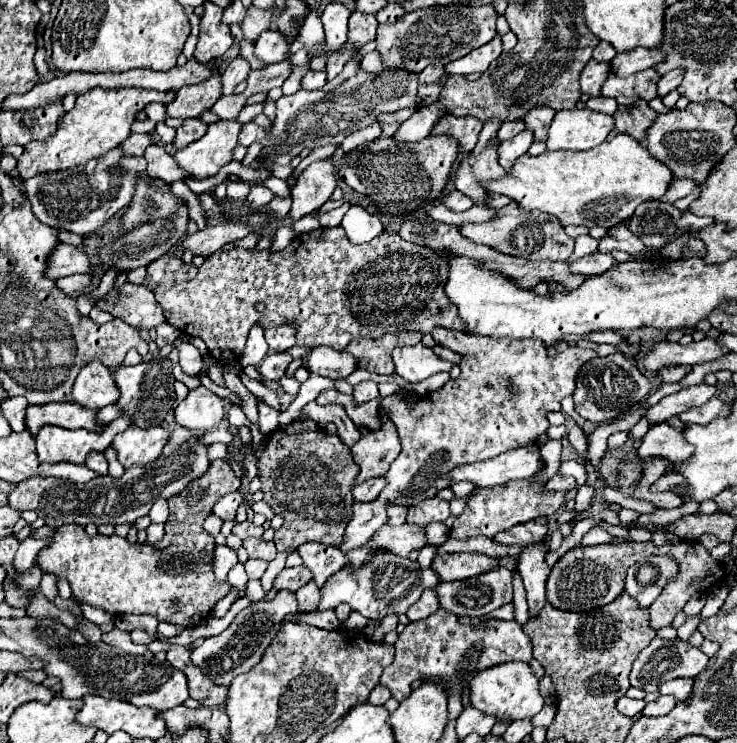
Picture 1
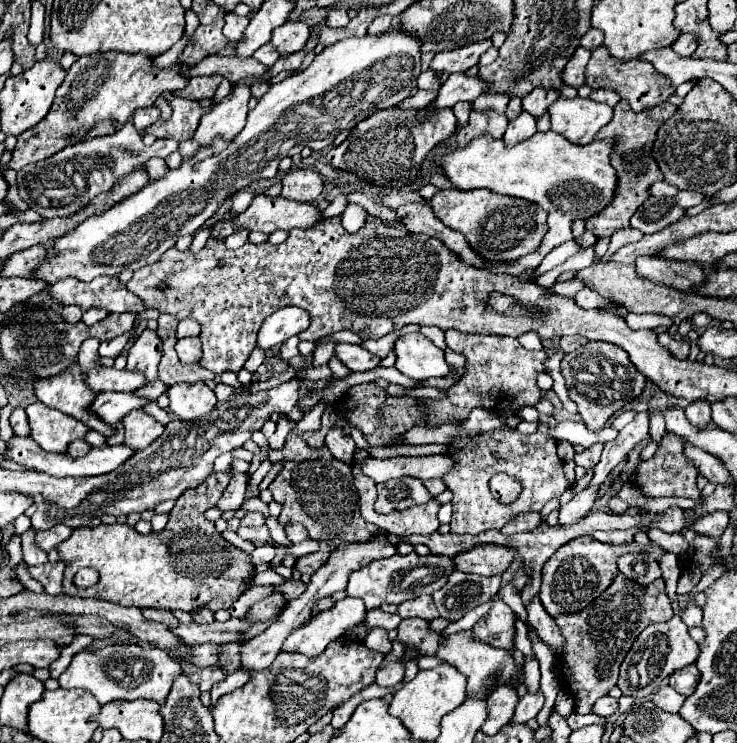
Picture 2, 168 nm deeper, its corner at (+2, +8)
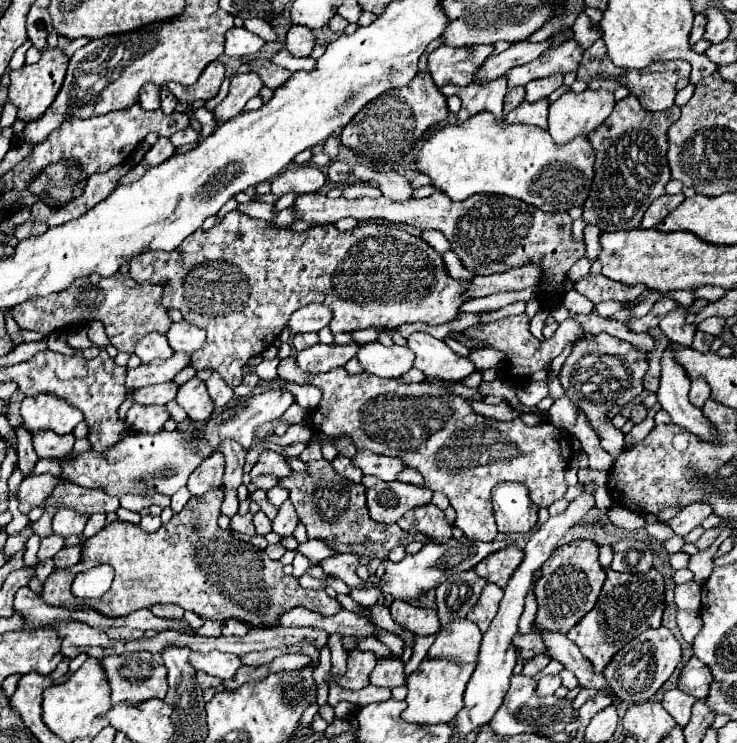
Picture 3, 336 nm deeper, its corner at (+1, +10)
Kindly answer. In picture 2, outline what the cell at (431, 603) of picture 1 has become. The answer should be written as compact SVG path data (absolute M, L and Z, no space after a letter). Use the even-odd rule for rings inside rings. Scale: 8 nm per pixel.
M419 596L419 598L399 604L397 614L401 618L425 618L425 620L435 620L439 616L431 596Z

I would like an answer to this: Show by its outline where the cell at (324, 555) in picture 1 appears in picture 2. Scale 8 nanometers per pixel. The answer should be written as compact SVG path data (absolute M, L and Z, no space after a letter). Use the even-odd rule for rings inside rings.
M303 524L287 526L285 532L287 532L287 538L289 538L293 544L299 544L299 542L303 542L303 540L309 540L309 534L307 534L307 530L303 528Z

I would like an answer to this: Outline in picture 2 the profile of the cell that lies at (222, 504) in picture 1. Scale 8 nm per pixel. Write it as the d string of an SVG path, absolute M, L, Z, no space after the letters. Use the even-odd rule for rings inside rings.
M233 472L229 486L225 488L225 492L221 494L217 508L219 510L239 510L243 500L245 500L245 492L247 492L247 478L245 474Z

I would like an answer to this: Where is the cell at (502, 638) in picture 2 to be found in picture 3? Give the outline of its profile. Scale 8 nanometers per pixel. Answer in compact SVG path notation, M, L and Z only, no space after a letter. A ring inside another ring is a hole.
M488 582L488 584L484 586L484 590L482 590L478 602L472 606L466 618L472 622L476 622L478 628L480 628L482 632L486 632L488 626L490 626L490 622L492 622L492 618L496 616L496 610L498 610L498 606L500 606L502 596L504 596L502 588Z

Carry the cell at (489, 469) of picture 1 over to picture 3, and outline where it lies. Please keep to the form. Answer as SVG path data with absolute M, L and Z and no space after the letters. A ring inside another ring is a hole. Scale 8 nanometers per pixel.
M358 450L350 460L352 466L362 470L362 474L370 474L380 480L396 480L396 476L406 468L400 458L384 458L372 450Z

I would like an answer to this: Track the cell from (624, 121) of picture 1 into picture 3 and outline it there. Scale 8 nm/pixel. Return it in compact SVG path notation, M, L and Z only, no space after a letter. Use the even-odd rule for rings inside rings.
M632 94L616 102L608 120L588 136L596 152L596 162L590 194L582 206L582 220L586 224L598 226L602 232L618 232L640 226L648 206L666 194L664 186L670 182L670 168L666 160L668 128L678 118L678 106L664 112L650 112L644 110Z

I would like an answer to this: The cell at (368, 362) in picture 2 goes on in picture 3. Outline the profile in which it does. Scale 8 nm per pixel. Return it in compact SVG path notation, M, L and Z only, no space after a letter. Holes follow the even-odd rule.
M380 342L364 344L356 356L368 374L380 378L400 378L414 364L414 354L404 346L382 346Z

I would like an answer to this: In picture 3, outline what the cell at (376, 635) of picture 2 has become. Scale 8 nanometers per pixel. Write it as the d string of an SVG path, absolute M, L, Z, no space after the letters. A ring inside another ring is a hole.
M396 658L390 660L380 660L370 674L370 684L382 686L382 688L396 688L406 684L406 674L404 674L404 664Z

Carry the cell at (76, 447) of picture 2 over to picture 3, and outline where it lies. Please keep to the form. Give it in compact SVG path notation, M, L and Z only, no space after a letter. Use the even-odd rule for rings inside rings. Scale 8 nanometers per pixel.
M36 430L32 432L32 444L34 444L34 450L38 454L38 458L50 458L50 456L64 456L64 454L70 454L72 452L72 446L74 446L74 436L72 434L56 434L52 430Z

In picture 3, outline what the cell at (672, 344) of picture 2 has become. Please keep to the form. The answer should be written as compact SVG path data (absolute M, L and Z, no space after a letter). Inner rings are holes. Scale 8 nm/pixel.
M678 306L672 312L668 312L668 316L664 316L664 320L660 322L660 330L672 342L682 344L682 346L690 346L694 340L694 332L696 332L696 324L688 324L686 316L688 316L688 310Z

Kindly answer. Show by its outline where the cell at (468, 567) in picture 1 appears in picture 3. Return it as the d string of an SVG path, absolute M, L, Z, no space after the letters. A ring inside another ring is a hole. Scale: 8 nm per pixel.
M508 546L498 554L492 554L492 558L484 558L484 562L480 562L480 566L476 566L474 572L486 578L488 582L506 588L508 580L512 578L514 570L522 564L522 560L524 560L524 550L520 550L518 546Z

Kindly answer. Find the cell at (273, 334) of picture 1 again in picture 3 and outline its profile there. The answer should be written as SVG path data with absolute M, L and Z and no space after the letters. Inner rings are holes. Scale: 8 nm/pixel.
M308 304L296 314L292 314L288 328L292 328L294 334L300 332L320 332L324 326L328 326L332 320L332 310L324 304Z

